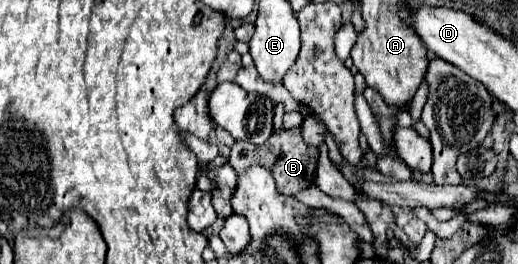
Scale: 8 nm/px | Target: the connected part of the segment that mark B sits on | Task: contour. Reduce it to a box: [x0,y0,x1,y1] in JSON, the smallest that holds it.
[229,127,317,195]

